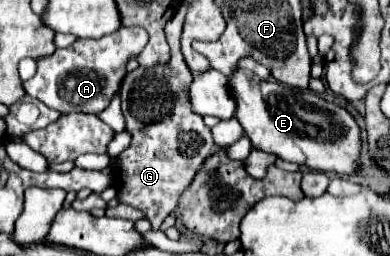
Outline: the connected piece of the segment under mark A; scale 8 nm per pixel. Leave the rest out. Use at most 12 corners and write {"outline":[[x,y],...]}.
{"outline":[[139,26],[77,40],[41,58],[25,92],[49,108],[99,114],[129,58]]}

